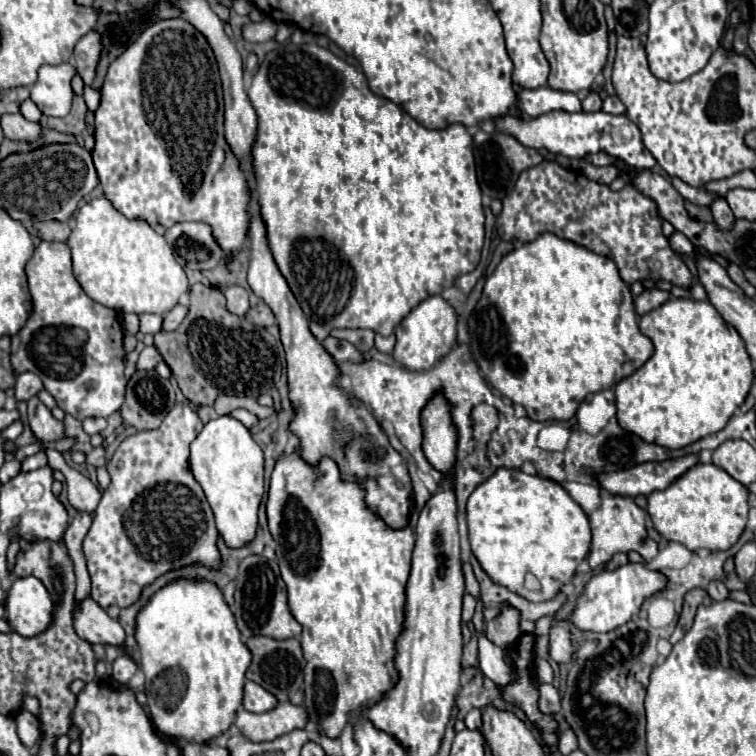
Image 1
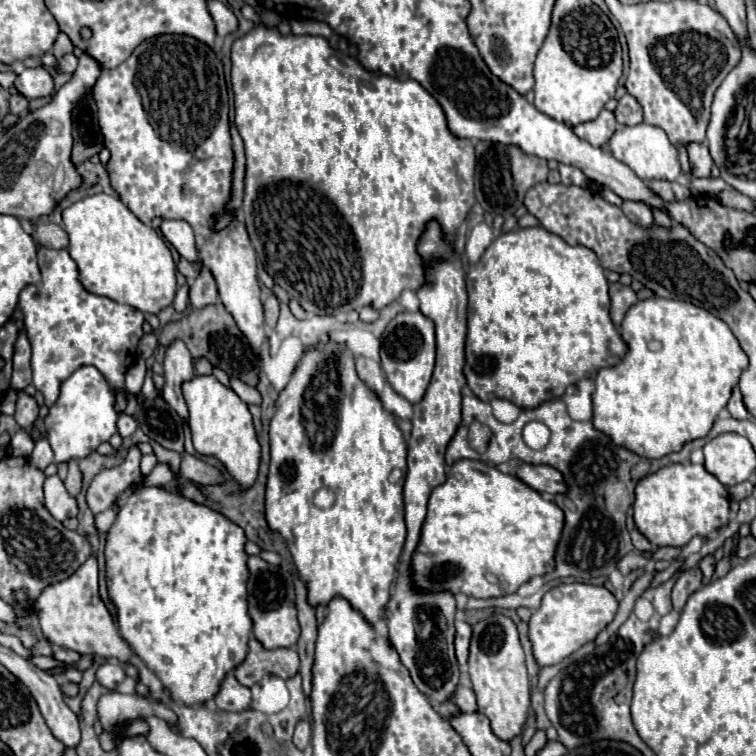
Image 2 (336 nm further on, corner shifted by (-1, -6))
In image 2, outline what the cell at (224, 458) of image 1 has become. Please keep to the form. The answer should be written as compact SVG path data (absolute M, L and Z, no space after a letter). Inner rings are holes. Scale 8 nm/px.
M194 374L194 378L182 384L182 392L190 412L188 424L192 430L194 448L200 454L216 456L218 460L222 460L226 470L242 488L252 486L258 474L260 444L256 440L256 430L248 406L238 398L238 394L232 388L218 382L214 374Z

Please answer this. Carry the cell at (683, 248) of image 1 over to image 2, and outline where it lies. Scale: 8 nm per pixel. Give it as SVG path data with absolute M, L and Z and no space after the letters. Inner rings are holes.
M624 200L622 202L622 210L624 214L638 226L652 226L654 218L652 218L652 210L644 204L644 202L636 202L636 200Z

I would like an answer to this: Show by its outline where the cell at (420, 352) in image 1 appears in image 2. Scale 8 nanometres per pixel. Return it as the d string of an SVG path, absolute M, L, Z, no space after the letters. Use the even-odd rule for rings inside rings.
M420 312L398 314L384 330L382 344L380 344L380 364L386 374L388 384L396 394L406 398L410 404L422 400L434 370L434 324L430 318L422 316Z

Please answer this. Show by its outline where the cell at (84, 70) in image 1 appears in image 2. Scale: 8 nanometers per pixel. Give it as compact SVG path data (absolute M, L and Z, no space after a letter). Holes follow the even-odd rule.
M66 54L66 56L62 56L62 58L58 60L58 64L56 64L56 70L58 70L58 72L72 74L72 72L76 70L76 64L78 64L76 56L74 56L74 54Z

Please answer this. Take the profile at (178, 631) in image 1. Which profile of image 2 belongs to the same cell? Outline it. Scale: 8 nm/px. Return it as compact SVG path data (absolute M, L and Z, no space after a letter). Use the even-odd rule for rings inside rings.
M134 482L132 486L128 486L116 498L116 506L118 506L118 516L116 516L114 524L110 526L110 530L106 534L104 556L106 556L108 594L110 594L110 600L112 600L114 608L116 608L118 630L120 630L122 638L130 644L130 648L160 678L164 688L168 688L172 692L172 698L182 698L182 702L188 704L188 706L204 704L206 700L216 696L224 676L230 670L234 670L244 660L244 656L248 652L248 636L252 632L252 618L248 616L248 602L244 598L248 594L248 566L246 566L248 554L244 552L244 544L246 544L244 530L238 524L234 524L232 520L228 520L224 514L220 514L218 510L212 510L210 506L196 504L196 502L184 498L182 494L168 492L168 490L160 488L160 486L140 486L140 482Z

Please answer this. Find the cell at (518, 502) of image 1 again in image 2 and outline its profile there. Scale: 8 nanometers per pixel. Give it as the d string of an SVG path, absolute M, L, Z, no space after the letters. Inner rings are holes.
M458 460L446 476L446 482L436 486L428 498L428 510L420 532L420 544L410 560L412 584L420 592L452 592L472 598L494 598L514 594L520 584L534 576L544 576L554 568L554 552L564 526L562 510L544 500L536 490L528 488L512 474L504 474L498 468L480 460ZM460 474L460 478L452 476ZM488 574L496 576L496 582L488 582Z

